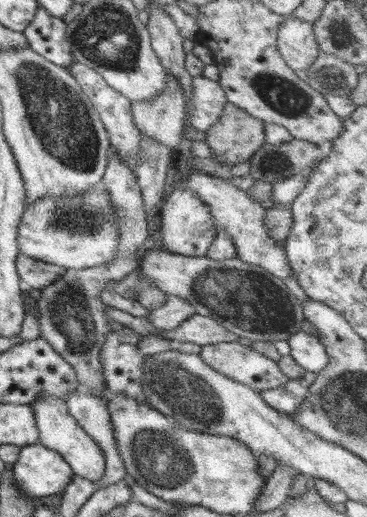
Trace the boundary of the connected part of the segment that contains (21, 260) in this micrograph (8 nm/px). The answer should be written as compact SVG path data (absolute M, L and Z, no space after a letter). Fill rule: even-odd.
M24 254L17 255L16 269L21 281L25 281L34 289L42 289L52 284L58 276L67 271L65 267L44 263Z

